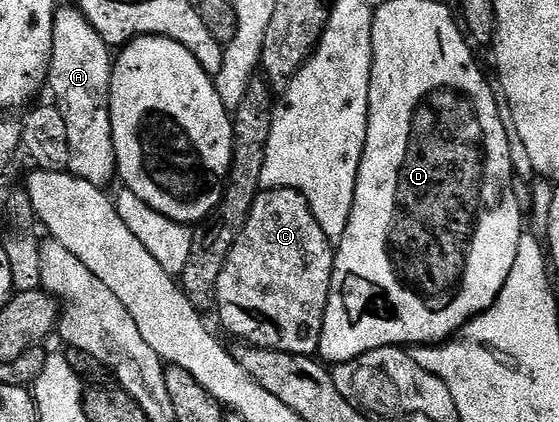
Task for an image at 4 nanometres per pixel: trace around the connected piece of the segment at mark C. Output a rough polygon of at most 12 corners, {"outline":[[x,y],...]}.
{"outline":[[265,188],[218,274],[240,342],[315,357],[334,244]]}

